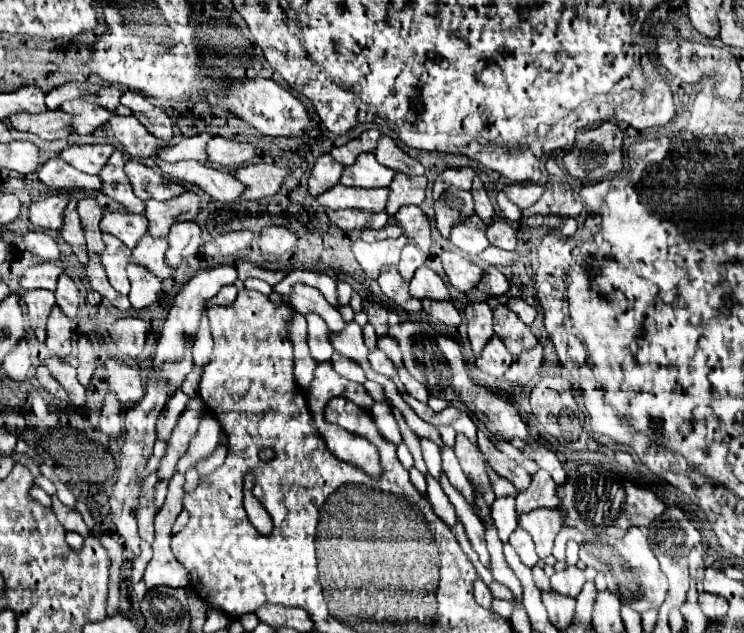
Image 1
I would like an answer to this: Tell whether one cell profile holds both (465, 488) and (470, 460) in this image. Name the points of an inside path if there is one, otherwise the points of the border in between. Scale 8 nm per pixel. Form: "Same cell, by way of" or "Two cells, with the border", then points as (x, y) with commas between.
Two cells, with the border (454, 448), (455, 455), (457, 456), (458, 462), (460, 463), (461, 469), (464, 471), (465, 477), (473, 484), (475, 492)

